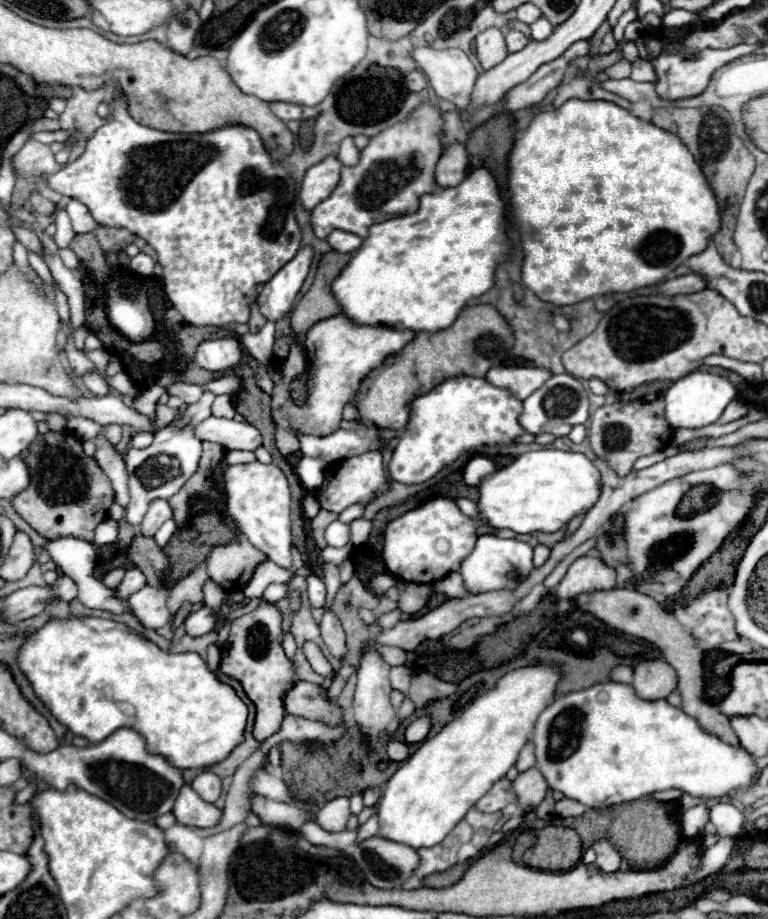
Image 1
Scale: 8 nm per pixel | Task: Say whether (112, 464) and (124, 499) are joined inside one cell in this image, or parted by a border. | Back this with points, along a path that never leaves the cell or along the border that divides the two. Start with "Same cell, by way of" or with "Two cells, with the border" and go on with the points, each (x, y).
Same cell, by way of (119, 482)

